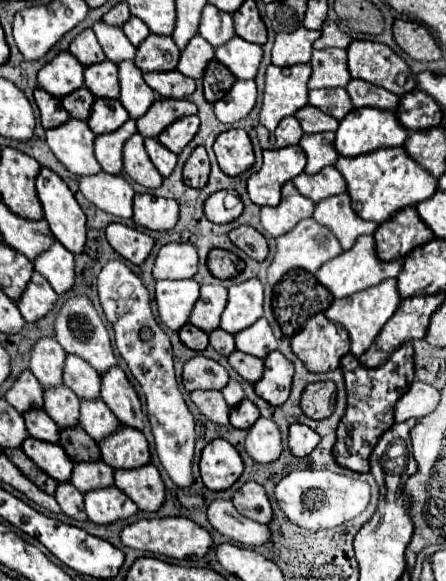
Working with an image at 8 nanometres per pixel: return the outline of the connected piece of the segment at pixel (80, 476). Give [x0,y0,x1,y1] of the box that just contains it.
[71,460,113,492]

